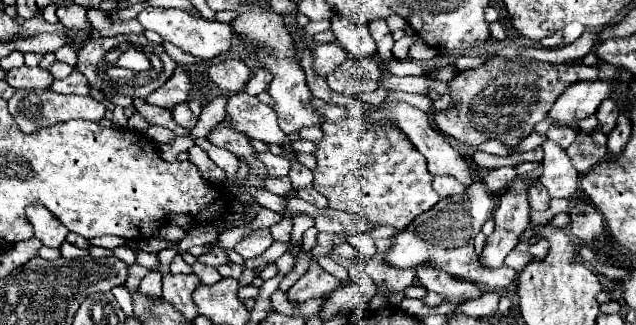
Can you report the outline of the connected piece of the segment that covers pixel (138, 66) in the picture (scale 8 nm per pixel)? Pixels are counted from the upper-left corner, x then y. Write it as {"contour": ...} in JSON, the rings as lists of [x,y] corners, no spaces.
{"contour":[[[111,36],[111,38],[91,38],[79,50],[79,60],[75,66],[93,88],[105,94],[125,94],[131,98],[147,98],[151,92],[161,88],[175,72],[177,64],[167,56],[161,44],[149,42],[145,36]]]}

